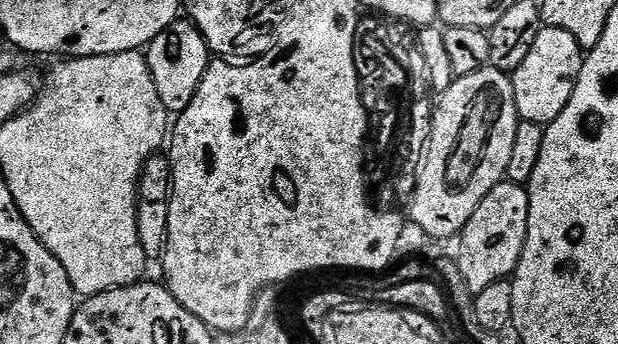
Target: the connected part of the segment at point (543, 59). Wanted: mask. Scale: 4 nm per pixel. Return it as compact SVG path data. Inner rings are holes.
M553 26L540 29L538 40L534 40L526 60L522 60L522 64L518 64L518 68L510 75L517 115L525 122L536 122L542 127L554 121L562 108L570 104L570 96L574 96L585 57L585 51L581 50L578 40L574 40L570 32L562 32L562 28Z

